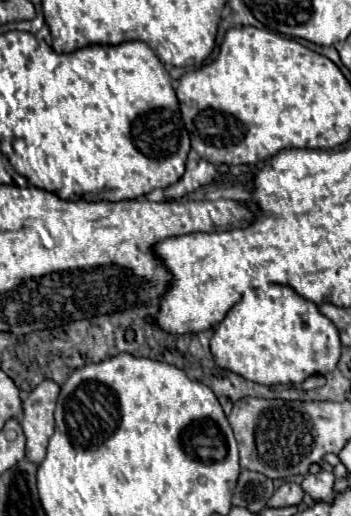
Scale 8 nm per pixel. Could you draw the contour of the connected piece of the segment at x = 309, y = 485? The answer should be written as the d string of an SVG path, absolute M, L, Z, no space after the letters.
M319 470L317 474L307 474L301 482L301 488L313 498L313 500L333 500L335 476L327 470Z

